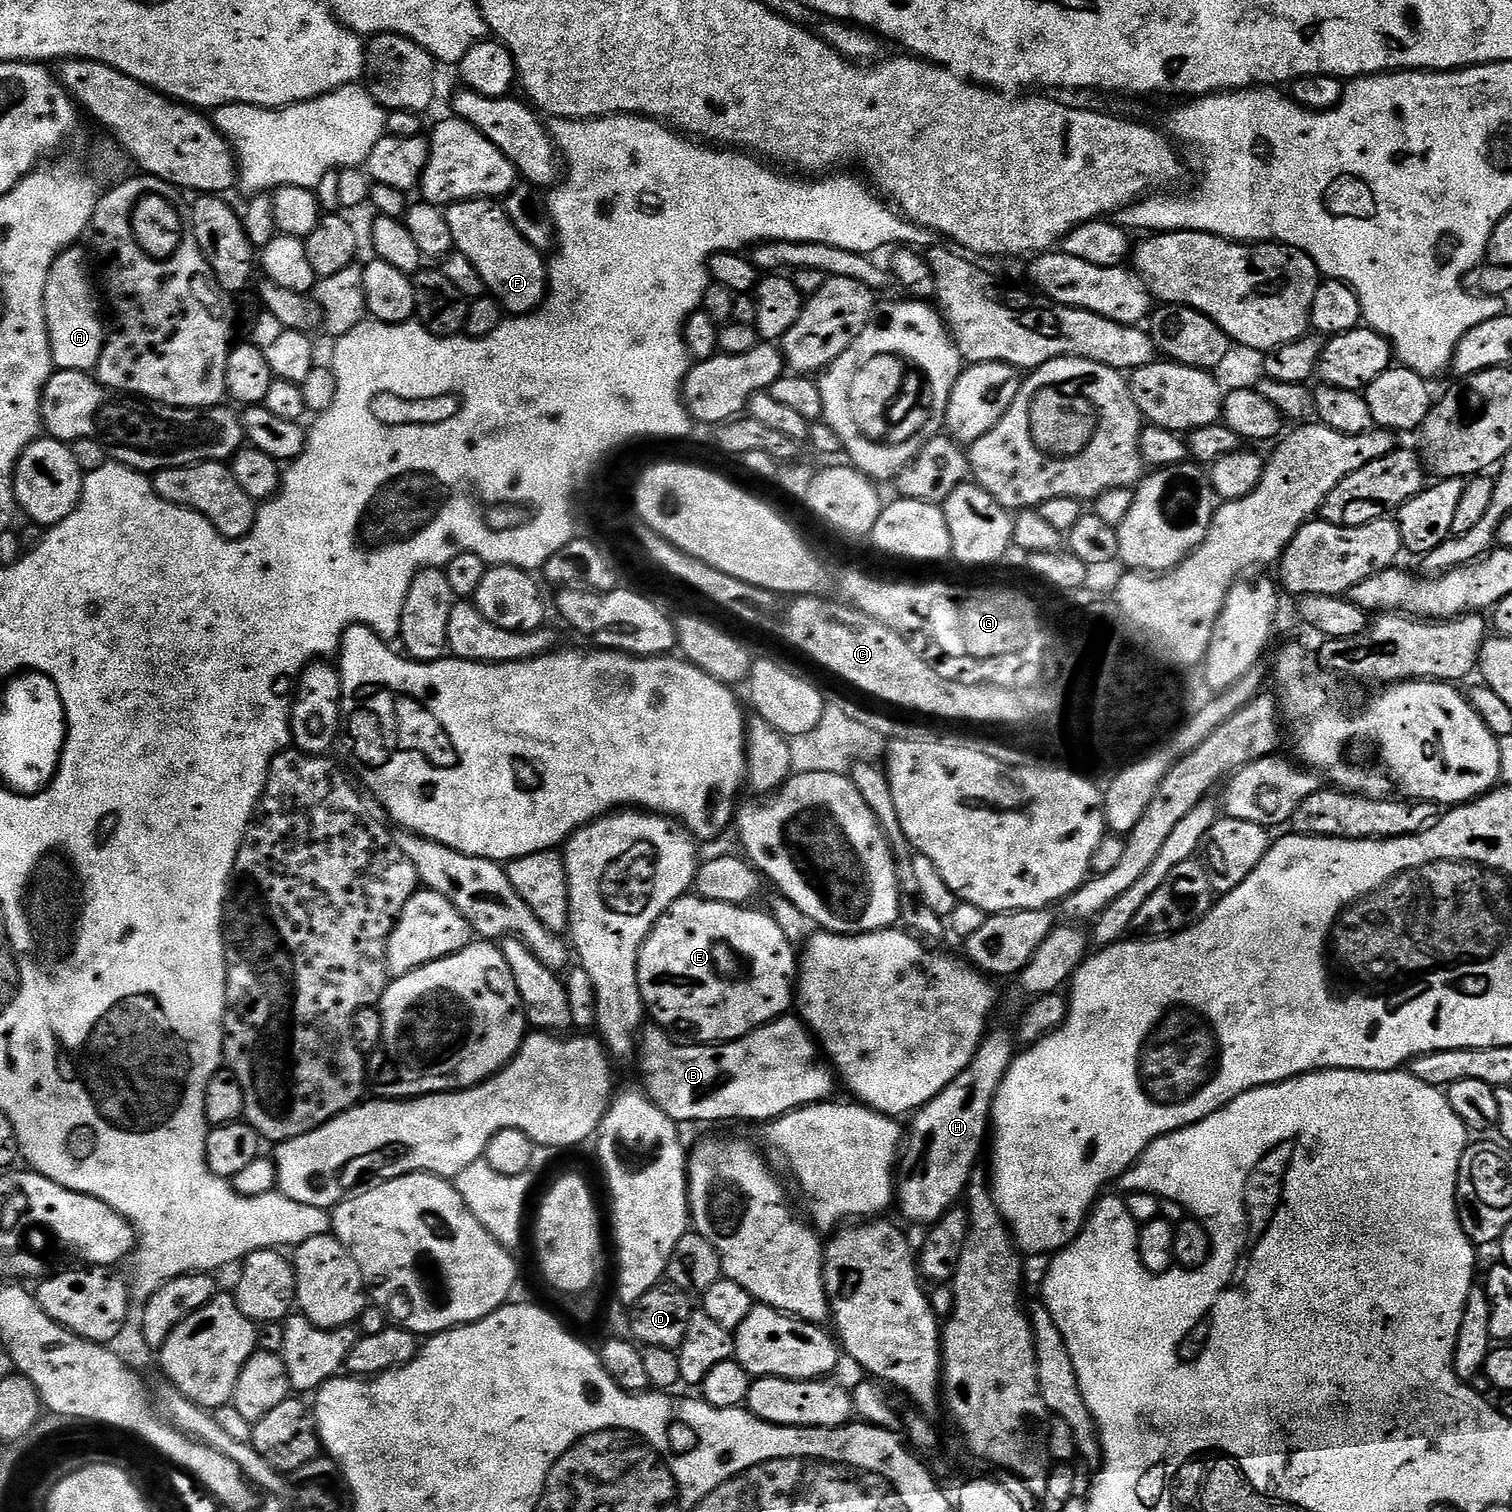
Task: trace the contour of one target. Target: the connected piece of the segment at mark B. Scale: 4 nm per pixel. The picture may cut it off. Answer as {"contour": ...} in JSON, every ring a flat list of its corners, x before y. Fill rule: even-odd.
{"contour":[[785,1014,779,1020,756,1028,740,1040,726,1044,684,1042,675,1044,669,1033,659,1026,645,1027,638,1040,640,1076,648,1099,659,1106,672,1120,760,1120,771,1122,795,1108,827,1101,834,1084,834,1072,822,1055,811,1032,795,1015]]}

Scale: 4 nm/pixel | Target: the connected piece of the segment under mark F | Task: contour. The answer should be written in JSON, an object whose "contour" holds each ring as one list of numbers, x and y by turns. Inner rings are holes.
{"contour":[[495,199,463,200,447,205,446,222,454,234,455,251,466,254,482,274,485,289,512,316,526,316,544,303,548,291,548,270,545,257,510,222,503,207]]}

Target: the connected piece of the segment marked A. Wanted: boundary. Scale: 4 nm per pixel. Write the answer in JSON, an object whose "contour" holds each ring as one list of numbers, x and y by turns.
{"contour":[[80,246,67,248,54,262,46,278,44,309,53,365,60,370,91,373,104,349,106,324,100,321,100,304,96,301,88,256]]}

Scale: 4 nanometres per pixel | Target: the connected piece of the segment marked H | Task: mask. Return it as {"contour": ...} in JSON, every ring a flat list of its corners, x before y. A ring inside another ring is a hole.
{"contour":[[989,1031,976,1051,976,1057,954,1078,952,1084,947,1084,940,1093,928,1104,924,1104,911,1117,912,1125,906,1128,906,1139,898,1156,898,1167,894,1173,896,1181,895,1207,908,1220,916,1224,932,1226,939,1222,952,1208,957,1207,956,1200,968,1191,968,1182,977,1167,976,1159,980,1156,980,1143,985,1143,990,1132,992,1119,992,1103,998,1094,998,1086,1002,1078,1006,1078,1013,1056,1017,1055,1018,1044,1008,1032]]}

